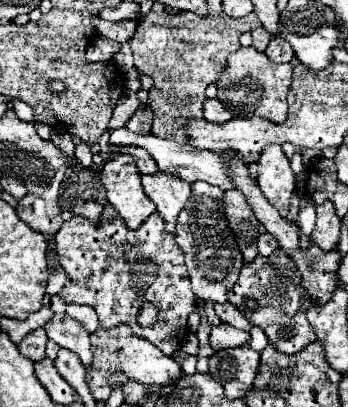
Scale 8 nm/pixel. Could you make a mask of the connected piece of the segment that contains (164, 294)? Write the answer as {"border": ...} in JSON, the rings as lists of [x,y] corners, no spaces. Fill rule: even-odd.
{"border":[[[106,204],[98,224],[80,216],[64,222],[56,234],[56,248],[66,272],[66,284],[60,292],[66,304],[92,306],[104,328],[128,324],[134,334],[150,340],[166,356],[180,348],[186,338],[188,316],[196,310],[198,300],[190,290],[184,254],[174,236],[166,232],[158,212],[148,216],[138,230],[128,230],[118,212]],[[146,302],[156,306],[158,320],[144,328],[138,324],[138,314]]]}

